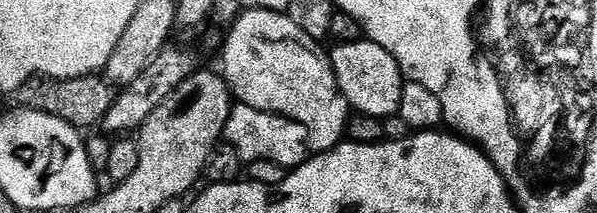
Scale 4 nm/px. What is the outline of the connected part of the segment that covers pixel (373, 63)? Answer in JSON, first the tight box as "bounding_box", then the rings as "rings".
{"bounding_box":[330,38,406,120],"rings":[[[363,38],[356,43],[335,45],[330,53],[337,84],[353,111],[381,120],[397,115],[406,82],[399,64],[388,50]]]}

